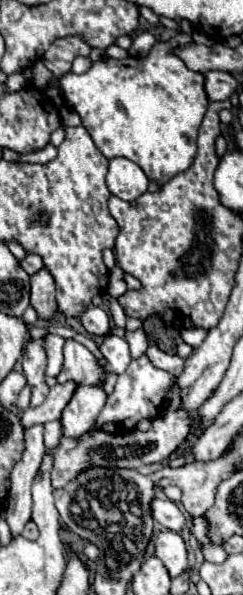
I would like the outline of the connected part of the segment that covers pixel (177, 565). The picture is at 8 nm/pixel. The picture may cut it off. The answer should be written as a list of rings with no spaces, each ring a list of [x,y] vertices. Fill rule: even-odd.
[[[162,531],[154,537],[154,543],[156,543],[156,557],[162,559],[170,577],[178,577],[188,569],[186,545],[178,533]]]

